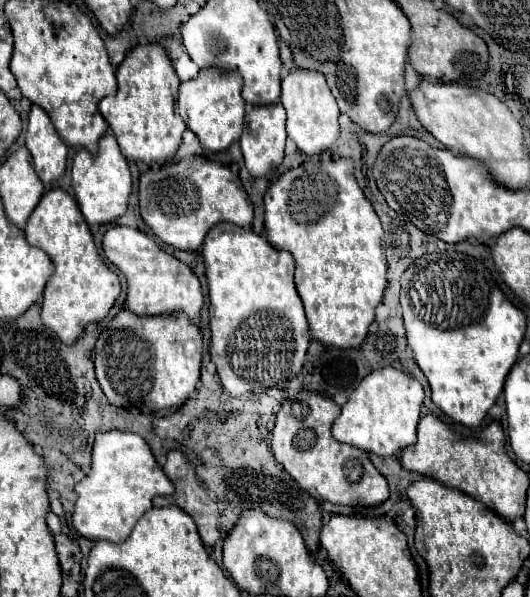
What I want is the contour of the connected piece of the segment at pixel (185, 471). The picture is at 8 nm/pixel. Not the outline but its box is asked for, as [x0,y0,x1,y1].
[154,451,220,547]

